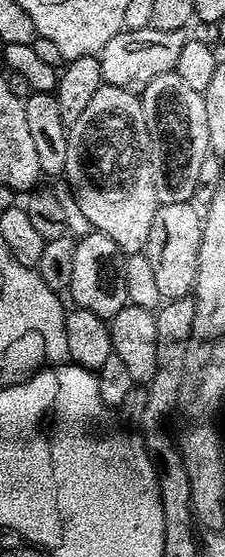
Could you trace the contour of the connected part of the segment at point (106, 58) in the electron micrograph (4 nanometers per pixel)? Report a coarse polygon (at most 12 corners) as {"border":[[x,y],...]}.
{"border":[[185,29],[120,31],[104,82],[135,94],[175,69]]}

